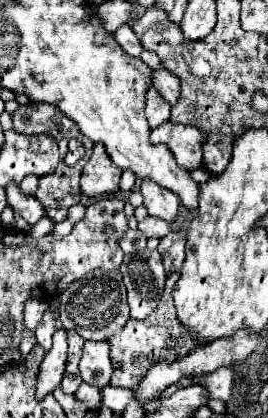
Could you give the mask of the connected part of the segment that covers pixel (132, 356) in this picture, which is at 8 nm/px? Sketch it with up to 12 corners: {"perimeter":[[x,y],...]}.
{"perimeter":[[173,297],[109,337],[111,385],[137,389],[151,365],[197,347]]}

